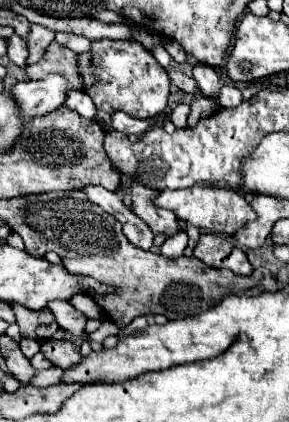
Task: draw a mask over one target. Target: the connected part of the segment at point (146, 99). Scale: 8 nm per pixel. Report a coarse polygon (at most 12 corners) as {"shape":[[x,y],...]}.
{"shape":[[134,39],[78,55],[84,91],[108,115],[156,117],[168,73]]}

